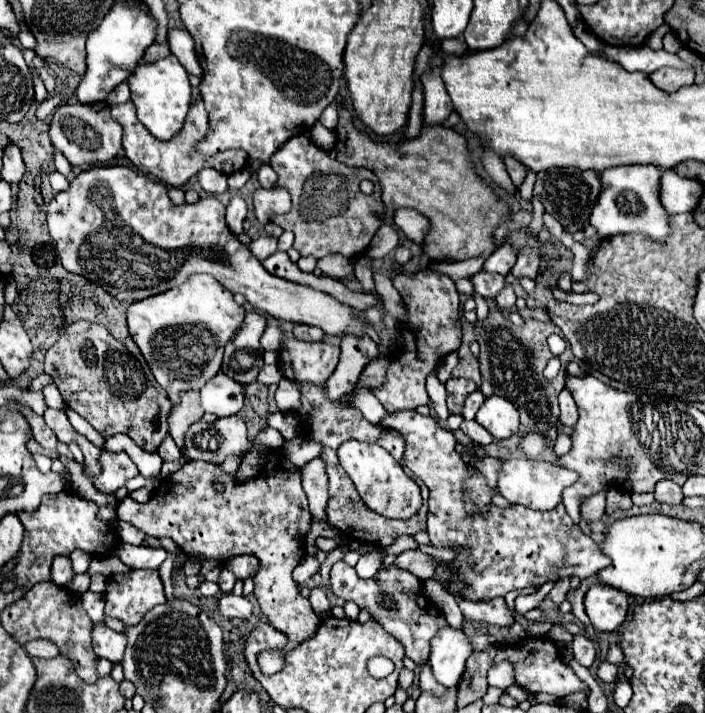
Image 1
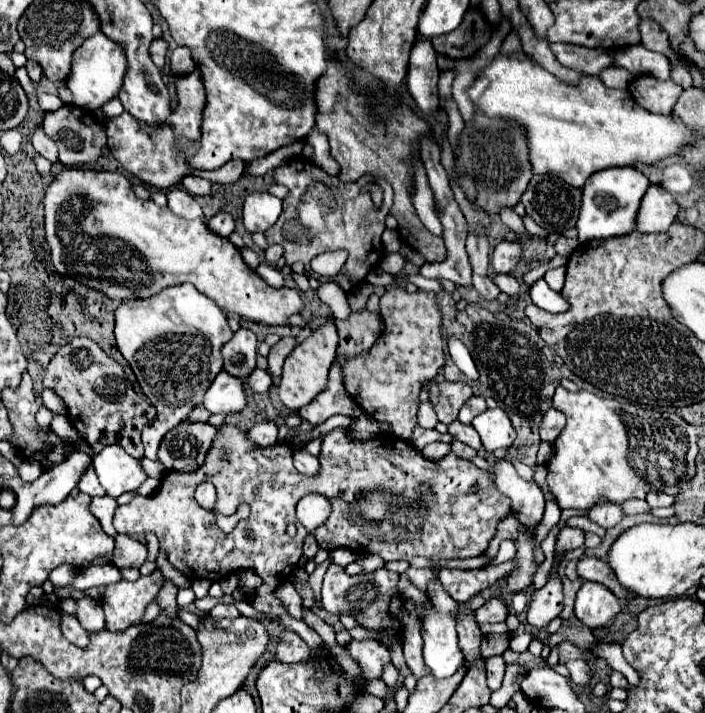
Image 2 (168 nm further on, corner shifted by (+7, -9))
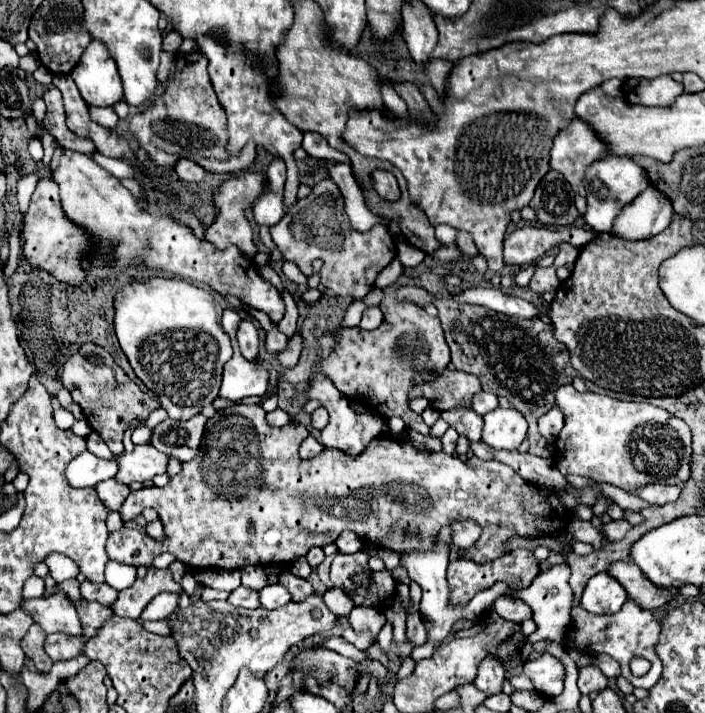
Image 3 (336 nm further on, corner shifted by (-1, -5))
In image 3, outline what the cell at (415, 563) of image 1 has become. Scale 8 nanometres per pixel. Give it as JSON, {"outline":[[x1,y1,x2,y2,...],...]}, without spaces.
{"outline":[[489,657,479,667,475,687,479,687,483,693,487,693,491,697,491,695,497,695,503,691,503,679,505,679,503,667,499,667,499,661]]}

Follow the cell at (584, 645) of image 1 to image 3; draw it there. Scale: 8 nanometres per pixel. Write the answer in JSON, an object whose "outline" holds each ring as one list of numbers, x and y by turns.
{"outline":[[589,665,589,667,579,669,579,691,583,695,599,693,603,689,607,689,607,677,597,667]]}

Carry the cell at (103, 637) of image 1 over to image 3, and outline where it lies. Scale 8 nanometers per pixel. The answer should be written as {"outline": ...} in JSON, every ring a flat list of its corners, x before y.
{"outline":[[63,591,51,597,23,599,21,607,31,613,33,623,41,625,45,633,63,631,67,635,81,635,81,621,77,617,77,611]]}

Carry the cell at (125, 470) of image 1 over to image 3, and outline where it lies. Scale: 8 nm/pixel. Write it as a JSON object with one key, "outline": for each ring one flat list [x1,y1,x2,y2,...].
{"outline":[[137,445,131,453,123,453,119,457,113,457,119,463,119,473,115,475,117,481,129,485,133,481,147,481,153,479,159,473,167,471,169,457,165,453,159,453,153,445]]}

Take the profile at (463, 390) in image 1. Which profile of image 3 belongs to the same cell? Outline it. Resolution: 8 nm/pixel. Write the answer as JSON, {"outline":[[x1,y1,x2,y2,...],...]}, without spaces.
{"outline":[[445,369,435,381,411,389,409,399,425,397,433,409,447,411,453,407,469,407,473,395,479,391,481,383,475,375,457,369]]}

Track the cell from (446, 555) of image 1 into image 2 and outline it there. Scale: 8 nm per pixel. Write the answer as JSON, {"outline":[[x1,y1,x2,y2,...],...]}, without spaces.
{"outline":[[503,540,502,542,497,555,487,566,498,565,515,557,517,550,514,543,511,540]]}

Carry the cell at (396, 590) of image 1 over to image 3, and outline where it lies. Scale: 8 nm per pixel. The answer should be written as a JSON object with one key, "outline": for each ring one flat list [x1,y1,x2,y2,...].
{"outline":[[357,551,351,555,345,553,337,553,331,565,331,581,333,587,343,589,345,593,349,593,355,601,355,605,367,605,367,607,379,607,385,603,387,597,393,597,393,589,395,589,395,579,391,577,391,573,387,571,371,571,369,565,369,555,365,551]]}

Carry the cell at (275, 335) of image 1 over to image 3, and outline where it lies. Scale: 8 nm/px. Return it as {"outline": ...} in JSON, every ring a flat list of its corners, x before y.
{"outline":[[285,291,283,301,285,301,285,305,287,305,287,311,285,311,285,317,283,317,281,323,279,323,279,329,281,329,287,337,291,337,291,335,295,335,295,331,297,331,297,305,295,305,295,299,293,299,293,295,291,295,289,291]]}

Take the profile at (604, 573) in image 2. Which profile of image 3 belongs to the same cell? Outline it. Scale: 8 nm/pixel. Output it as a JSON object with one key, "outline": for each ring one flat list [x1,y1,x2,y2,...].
{"outline":[[617,561,611,565,607,573,615,577,625,587,629,599,633,599,643,609,659,609,673,599,673,595,667,589,659,589,657,585,651,585,651,581,647,581,641,569,633,563]]}

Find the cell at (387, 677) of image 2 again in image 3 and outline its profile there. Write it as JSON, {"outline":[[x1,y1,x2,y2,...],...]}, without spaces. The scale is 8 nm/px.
{"outline":[[387,621,385,627,383,627,383,629,379,631,379,635,377,635,377,645,379,645,383,651,389,651,391,641,393,641,393,631,391,631,391,623]]}

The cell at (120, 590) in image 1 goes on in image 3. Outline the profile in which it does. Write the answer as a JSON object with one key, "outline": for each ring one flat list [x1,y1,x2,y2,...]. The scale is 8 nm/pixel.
{"outline":[[153,565,147,567,145,577,137,577,137,581,129,587,119,591,117,601,111,605,113,613,119,617,129,617,129,619,139,619,141,611,145,605,159,593,169,591,169,593,181,593,181,585,173,579,169,569,155,569]]}

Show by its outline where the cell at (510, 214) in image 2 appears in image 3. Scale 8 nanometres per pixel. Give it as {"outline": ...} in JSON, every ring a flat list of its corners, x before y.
{"outline":[[563,243,563,245,559,247,559,253,561,253,559,265,567,265,567,263,575,263,575,261,577,261,579,249,573,247,573,245,569,245,569,243]]}

